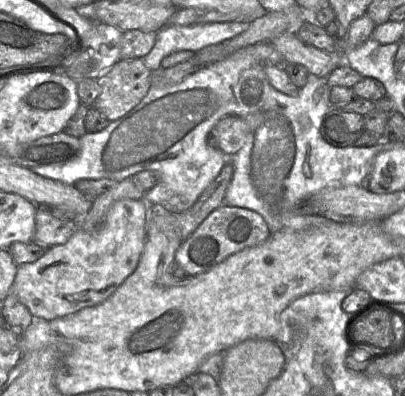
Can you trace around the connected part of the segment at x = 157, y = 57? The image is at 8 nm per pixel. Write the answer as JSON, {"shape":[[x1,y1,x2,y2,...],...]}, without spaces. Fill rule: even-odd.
{"shape":[[208,22,191,26,168,24,157,32,155,44,152,50,142,58,143,62,151,71,157,70,161,67,162,59,171,53,182,50,197,52,207,46,219,44,247,30,249,23,250,22]]}

